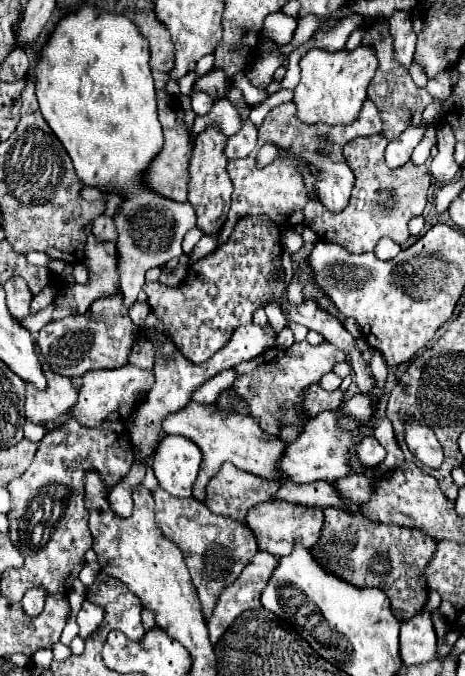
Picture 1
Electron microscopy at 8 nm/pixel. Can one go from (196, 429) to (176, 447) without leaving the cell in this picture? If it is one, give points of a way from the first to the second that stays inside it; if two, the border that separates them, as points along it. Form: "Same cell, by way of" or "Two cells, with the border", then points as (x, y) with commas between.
Two cells, with the border (164, 434), (179, 435), (192, 440), (201, 451), (202, 464), (197, 481), (192, 489), (192, 497)

